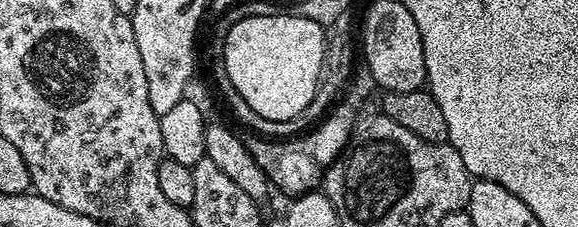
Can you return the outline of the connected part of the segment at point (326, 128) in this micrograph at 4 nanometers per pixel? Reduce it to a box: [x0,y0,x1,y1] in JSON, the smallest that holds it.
[243,63,377,199]

